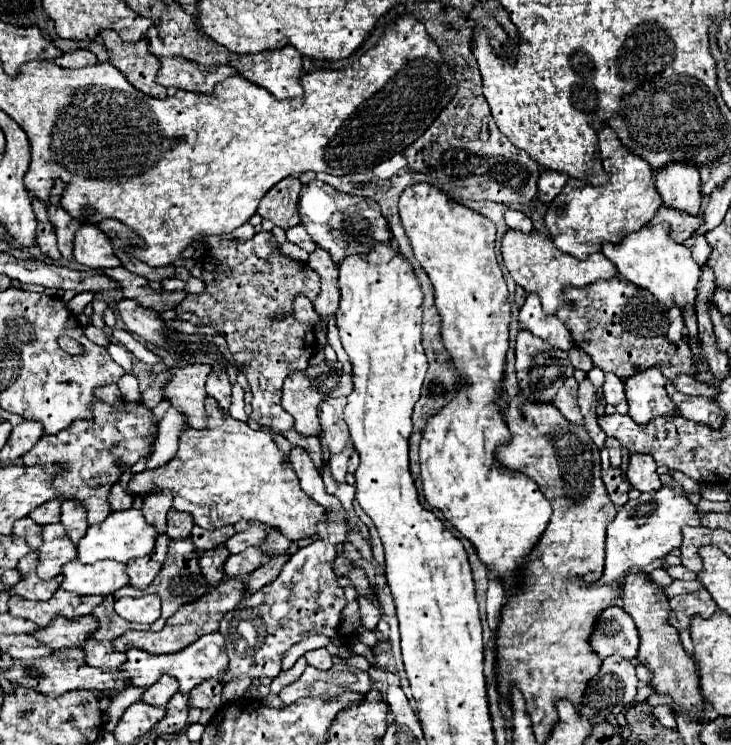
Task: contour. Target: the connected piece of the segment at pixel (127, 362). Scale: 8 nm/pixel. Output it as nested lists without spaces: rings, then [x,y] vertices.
[[[109,344],[109,354],[111,354],[111,358],[117,362],[117,364],[121,364],[125,370],[131,370],[131,354],[125,350],[125,346],[121,346],[121,344]]]

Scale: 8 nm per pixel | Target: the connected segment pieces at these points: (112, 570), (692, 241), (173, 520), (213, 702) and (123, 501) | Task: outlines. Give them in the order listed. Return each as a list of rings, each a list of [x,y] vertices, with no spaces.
[[[73,560],[63,568],[63,576],[65,580],[61,588],[81,596],[109,596],[129,584],[125,564],[113,560],[101,560],[95,564],[81,564],[79,560]]]
[[[693,234],[687,242],[683,242],[691,252],[693,252],[693,258],[697,260],[697,264],[705,264],[707,262],[707,256],[711,252],[711,246],[707,244],[705,240],[705,234]]]
[[[171,508],[169,514],[167,514],[167,530],[165,530],[165,534],[171,540],[173,538],[187,538],[191,534],[193,526],[195,526],[195,522],[191,520],[191,514],[177,512],[175,508]]]
[[[207,680],[199,688],[191,690],[191,704],[201,710],[217,710],[221,706],[221,684],[217,680]]]
[[[127,470],[125,474],[121,474],[119,482],[113,486],[113,490],[111,490],[111,506],[113,506],[113,510],[129,510],[131,508],[133,496],[127,492],[129,480],[131,480],[131,472]]]

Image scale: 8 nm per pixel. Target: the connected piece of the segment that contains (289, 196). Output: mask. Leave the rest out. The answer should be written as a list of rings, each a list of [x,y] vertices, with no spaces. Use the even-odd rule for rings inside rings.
[[[287,176],[287,180],[281,180],[279,184],[275,184],[275,188],[271,188],[271,192],[267,192],[267,196],[263,196],[257,212],[283,230],[297,226],[301,222],[297,210],[301,188],[303,184],[297,176]]]

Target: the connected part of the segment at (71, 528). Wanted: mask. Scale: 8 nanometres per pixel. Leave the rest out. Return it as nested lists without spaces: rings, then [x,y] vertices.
[[[63,500],[61,504],[61,524],[67,528],[67,536],[77,544],[89,528],[87,510],[79,500]]]

